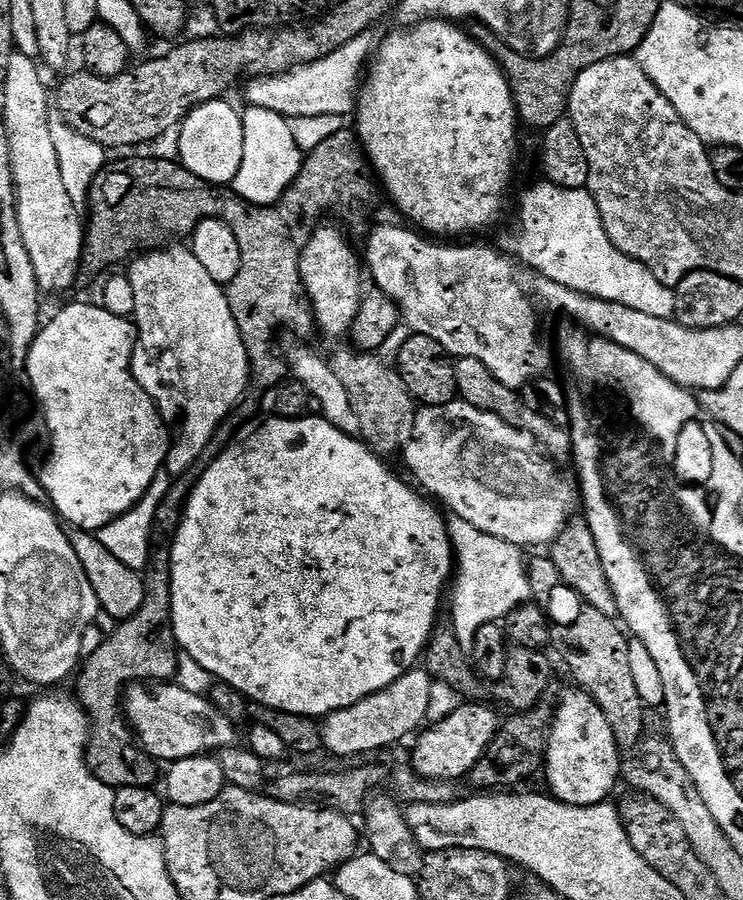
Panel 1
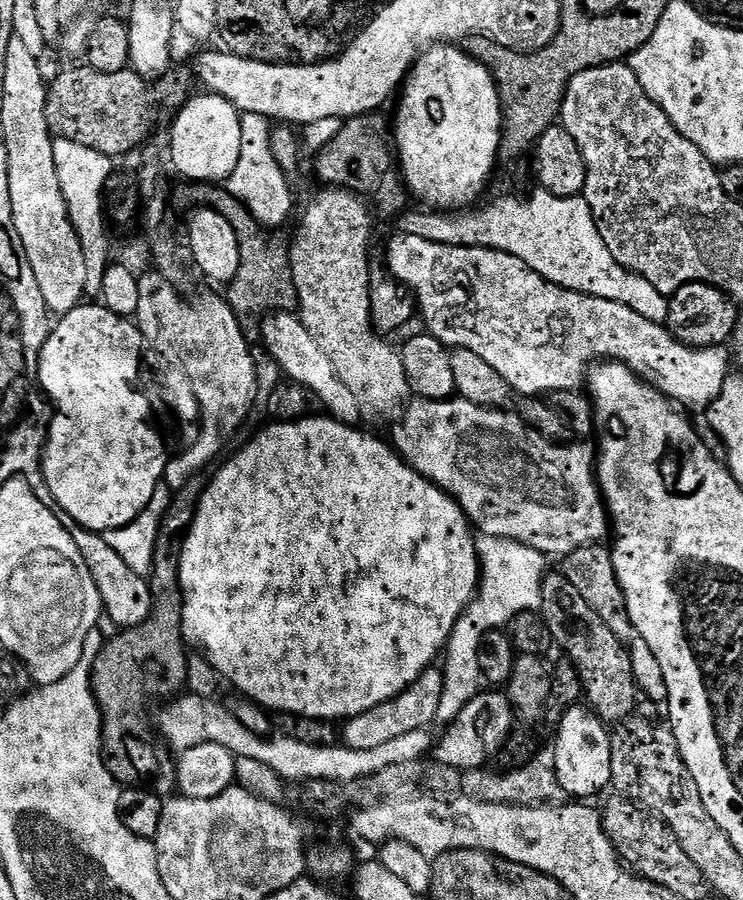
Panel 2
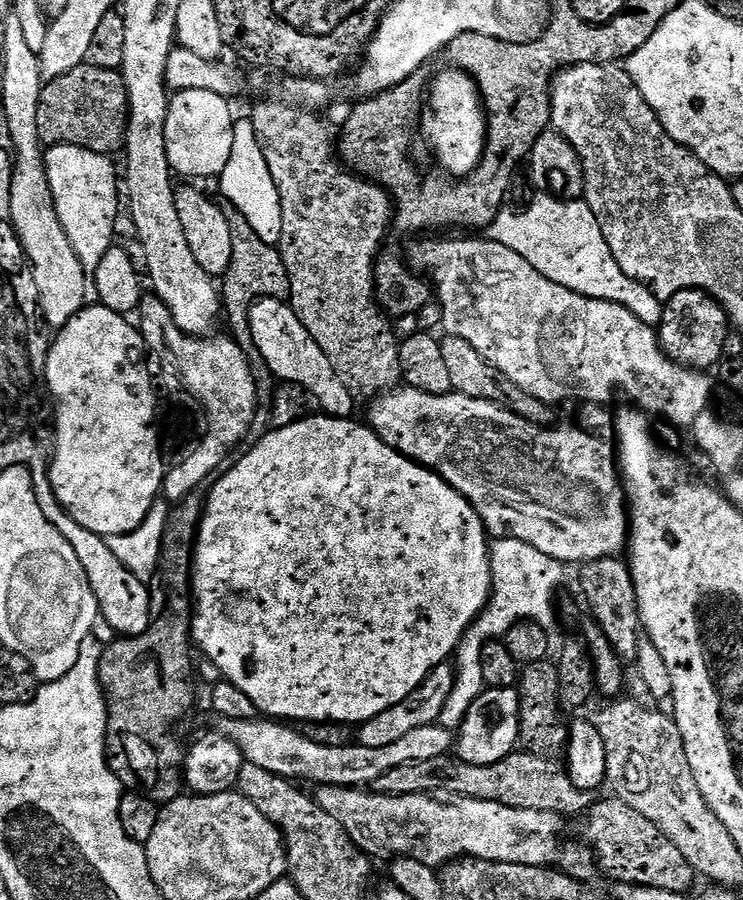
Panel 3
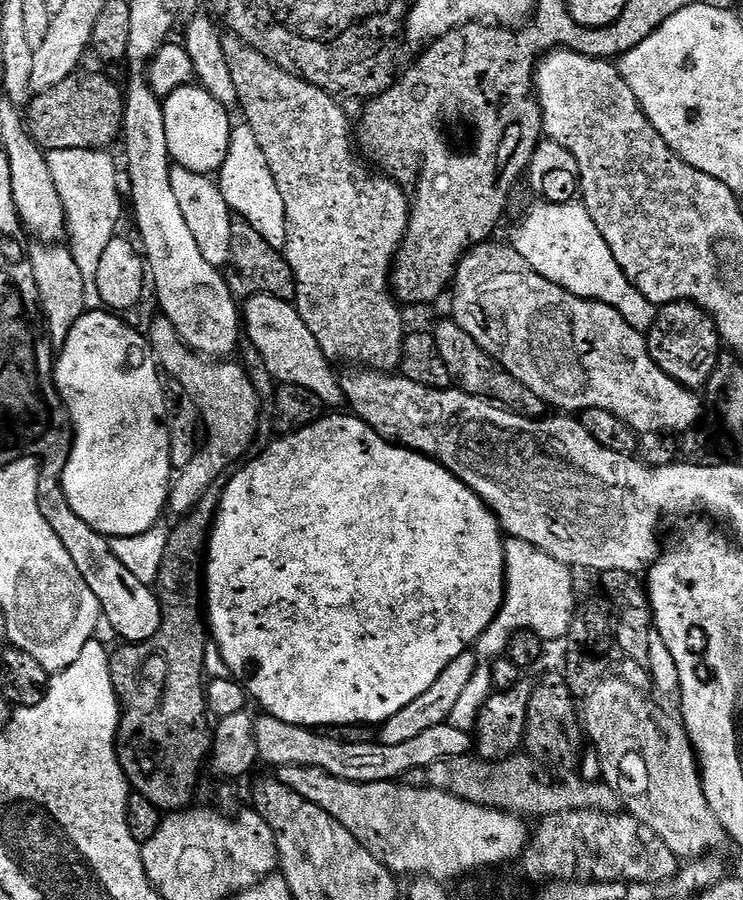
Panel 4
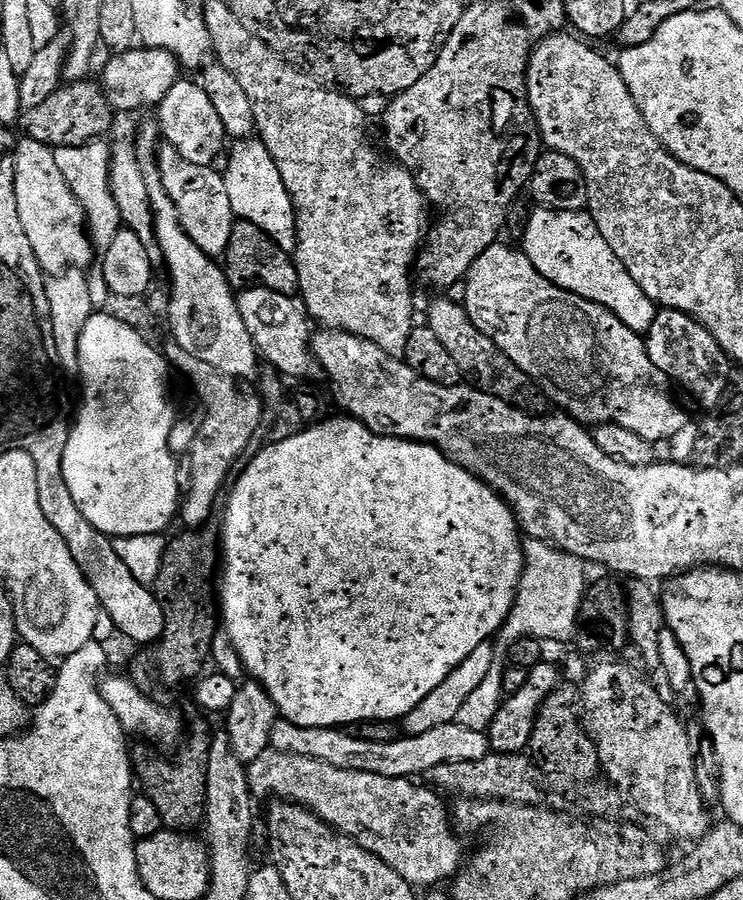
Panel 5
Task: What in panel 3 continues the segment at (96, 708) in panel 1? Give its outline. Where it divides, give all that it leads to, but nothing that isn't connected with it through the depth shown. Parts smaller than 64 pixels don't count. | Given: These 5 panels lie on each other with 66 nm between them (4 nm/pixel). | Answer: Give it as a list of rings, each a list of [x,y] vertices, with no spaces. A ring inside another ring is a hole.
[[[170,586],[170,590],[172,600],[168,600],[166,592],[158,592],[158,615],[145,632],[117,638],[113,644],[105,647],[100,659],[100,684],[104,687],[104,701],[108,707],[106,754],[110,770],[127,791],[142,794],[161,806],[177,800],[185,791],[186,744],[176,740],[172,728],[178,727],[180,719],[196,704],[196,664],[192,661],[192,586]]]

